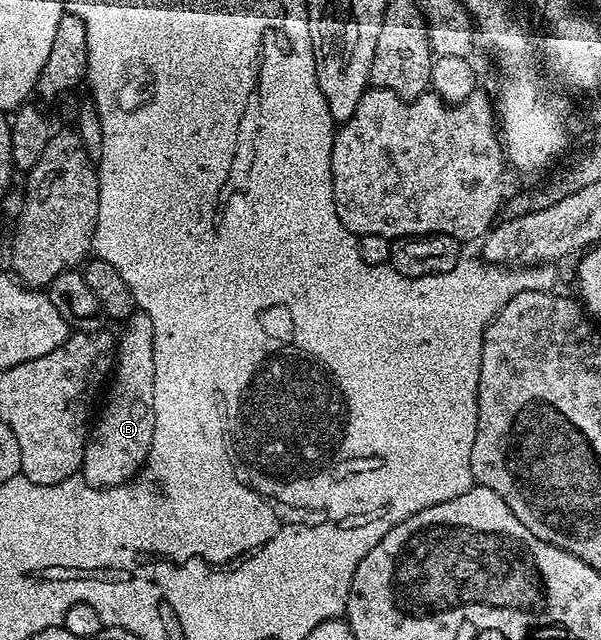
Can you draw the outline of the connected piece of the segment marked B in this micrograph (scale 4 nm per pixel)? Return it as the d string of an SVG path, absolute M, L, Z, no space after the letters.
M135 312L125 319L123 326L126 327L122 330L122 338L120 334L116 342L116 373L108 386L110 403L101 407L93 423L90 437L86 439L80 471L82 479L95 490L122 486L142 469L152 448L152 432L156 428L156 360L152 320L148 320L146 314Z

